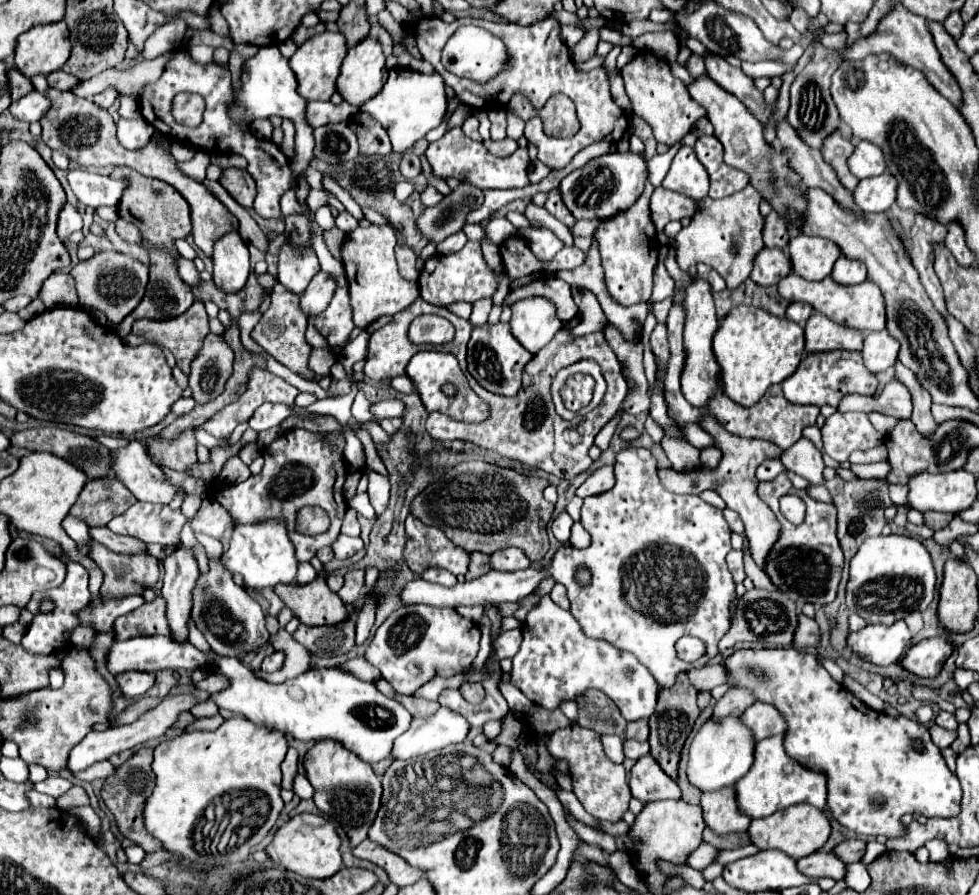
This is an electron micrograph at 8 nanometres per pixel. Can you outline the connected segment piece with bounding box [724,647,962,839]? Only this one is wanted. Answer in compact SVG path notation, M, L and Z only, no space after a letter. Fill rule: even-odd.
M740 649L726 661L730 669L728 685L750 685L760 701L772 703L786 717L786 751L800 765L824 771L828 777L828 807L840 825L858 835L886 835L898 839L904 835L906 825L900 821L906 813L926 813L930 817L956 817L960 809L962 789L956 775L950 773L940 749L932 743L924 725L904 715L890 717L878 713L856 699L848 689L838 685L828 671L818 663L814 653L790 649ZM914 741L922 741L922 751L916 751Z

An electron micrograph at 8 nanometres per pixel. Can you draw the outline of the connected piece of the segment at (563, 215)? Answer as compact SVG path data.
M552 189L552 191L548 193L548 201L546 201L544 207L548 209L548 213L552 213L554 217L558 217L558 221L562 221L564 225L572 227L572 225L576 223L576 219L574 219L572 213L566 209L566 205L564 205L564 201L562 201L562 197L560 197L560 189Z

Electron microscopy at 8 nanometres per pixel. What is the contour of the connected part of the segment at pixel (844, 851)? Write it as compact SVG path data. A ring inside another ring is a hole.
M848 839L844 843L840 843L834 853L838 853L838 857L842 857L842 861L846 863L856 863L862 861L864 853L866 853L866 841L862 839Z

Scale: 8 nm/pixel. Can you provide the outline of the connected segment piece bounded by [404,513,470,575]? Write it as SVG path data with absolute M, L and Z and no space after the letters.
M412 513L406 517L408 543L404 549L404 559L414 573L424 573L428 567L442 567L454 575L464 575L468 571L470 555L454 545L442 529L424 525Z

